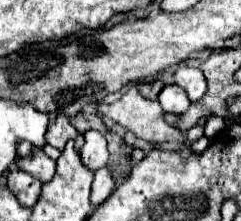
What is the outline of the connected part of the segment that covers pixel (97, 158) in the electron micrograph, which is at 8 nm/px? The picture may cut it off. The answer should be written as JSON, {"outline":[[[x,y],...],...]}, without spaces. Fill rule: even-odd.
{"outline":[[[87,130],[85,134],[85,144],[79,152],[81,156],[81,162],[91,168],[91,172],[103,168],[109,160],[109,152],[107,152],[107,140],[101,132],[95,132],[95,130]]]}

